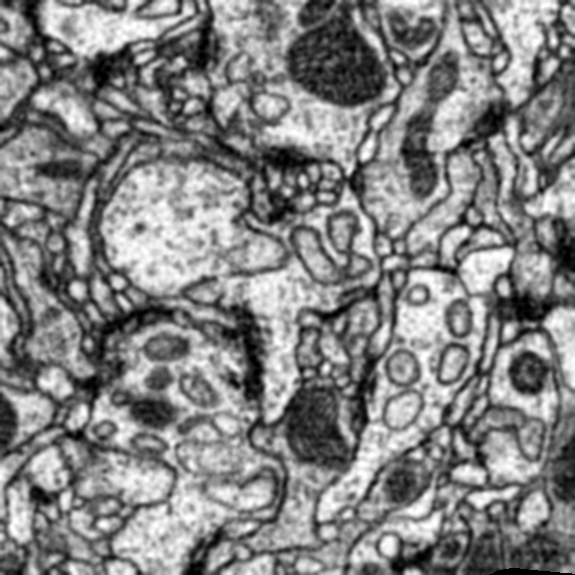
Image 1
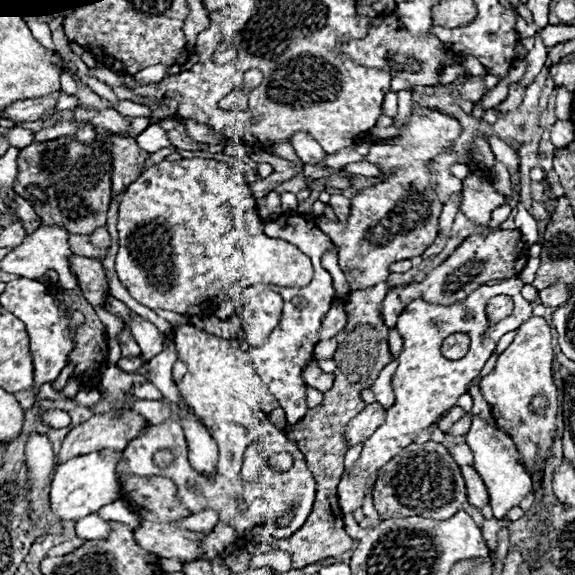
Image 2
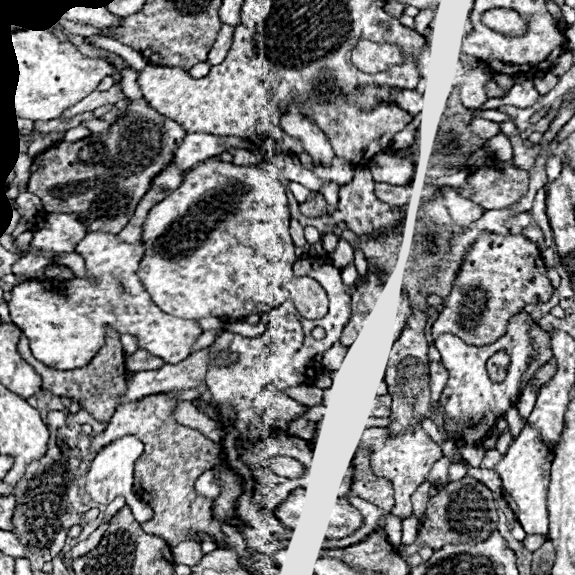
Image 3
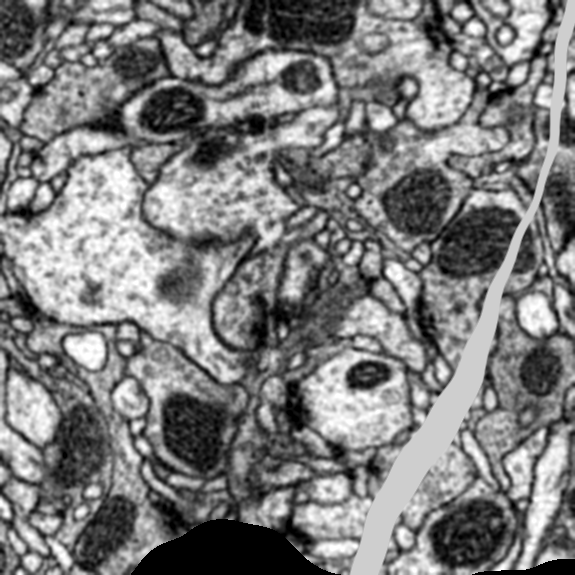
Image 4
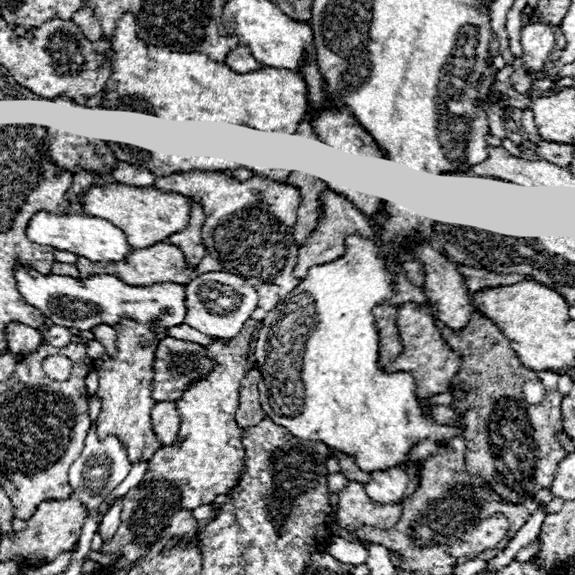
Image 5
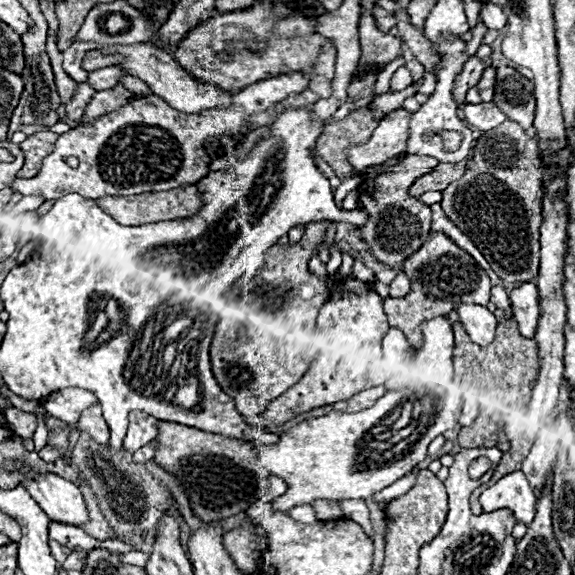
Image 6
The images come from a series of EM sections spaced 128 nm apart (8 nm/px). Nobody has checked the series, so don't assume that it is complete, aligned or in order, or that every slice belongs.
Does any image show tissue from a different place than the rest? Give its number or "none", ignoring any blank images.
5

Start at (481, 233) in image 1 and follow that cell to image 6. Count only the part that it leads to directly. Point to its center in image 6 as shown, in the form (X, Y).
(441, 275)

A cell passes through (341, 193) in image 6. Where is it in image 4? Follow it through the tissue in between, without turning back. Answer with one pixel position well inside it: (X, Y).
(383, 120)

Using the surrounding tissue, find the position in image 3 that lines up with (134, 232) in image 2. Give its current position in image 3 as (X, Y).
(163, 239)

